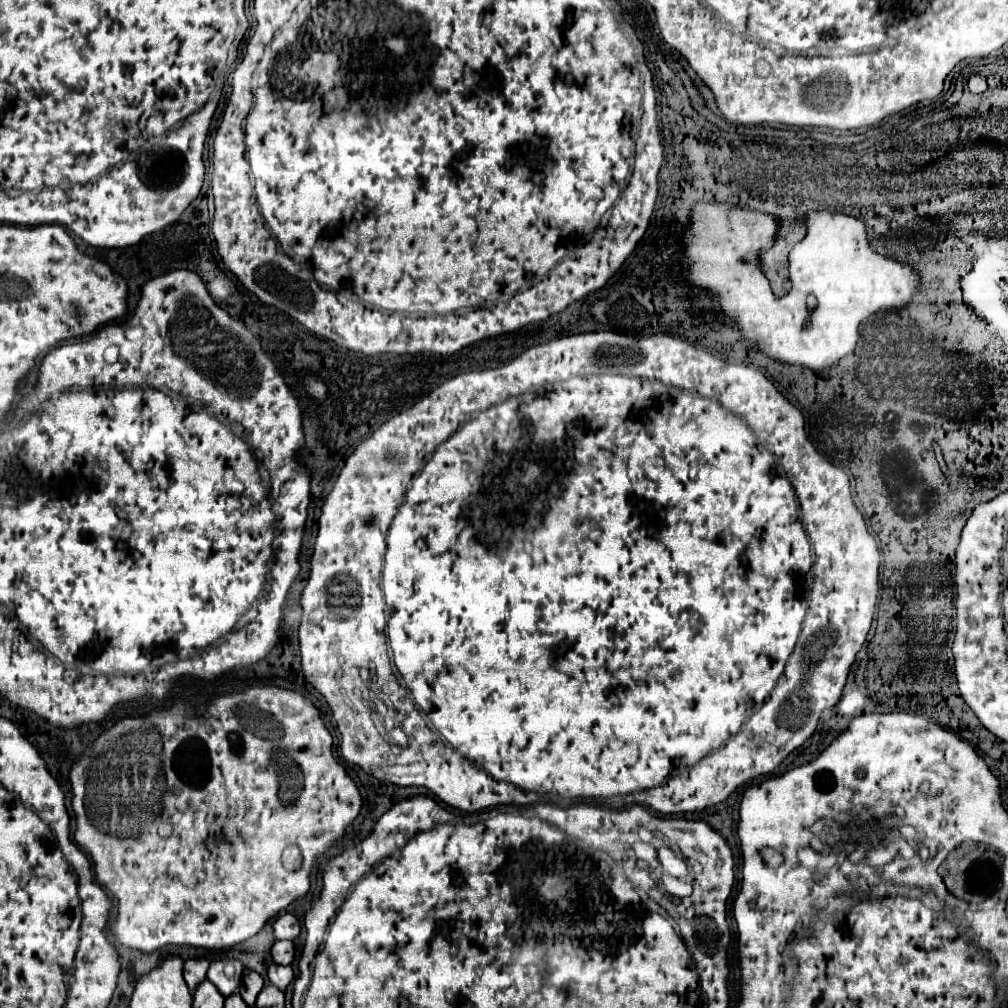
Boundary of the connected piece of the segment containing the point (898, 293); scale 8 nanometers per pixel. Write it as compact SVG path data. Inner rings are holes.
M696 203L690 211L690 221L684 225L682 235L676 241L678 253L674 259L676 267L682 267L682 273L672 275L670 283L678 287L680 281L684 281L684 285L688 285L692 291L716 297L720 303L720 319L728 327L738 329L742 339L748 339L748 343L766 357L782 365L800 365L812 369L814 373L822 373L838 365L846 355L854 353L854 347L858 343L858 327L864 319L876 315L878 311L890 311L890 307L894 307L894 313L902 311L910 303L910 297L914 297L914 293L918 293L922 287L914 265L902 263L888 255L880 255L872 249L868 227L860 217L812 209L802 215L802 225L806 227L806 235L790 253L792 289L784 297L776 297L772 293L768 277L760 267L760 253L768 251L774 245L780 229L780 219L728 203ZM808 295L816 297L816 307L806 305Z

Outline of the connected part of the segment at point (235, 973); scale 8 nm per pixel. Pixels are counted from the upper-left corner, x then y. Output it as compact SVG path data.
M226 959L226 961L214 961L208 969L208 979L216 985L216 989L230 997L238 991L244 975L244 965L238 959Z

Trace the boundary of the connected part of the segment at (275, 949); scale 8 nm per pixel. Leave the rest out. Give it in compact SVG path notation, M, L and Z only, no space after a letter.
M276 941L272 945L272 959L278 965L292 965L292 961L294 961L294 945L292 945L292 941Z

